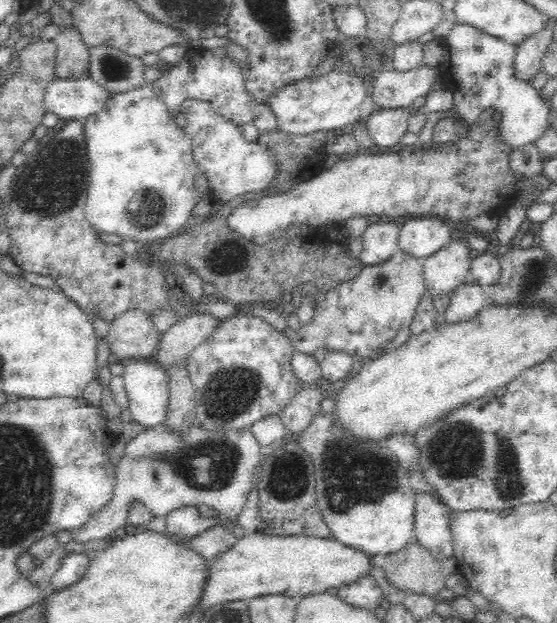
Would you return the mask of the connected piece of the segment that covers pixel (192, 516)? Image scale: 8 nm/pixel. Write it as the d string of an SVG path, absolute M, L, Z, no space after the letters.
M183 507L168 514L166 523L170 532L192 537L209 530L219 523L219 519L204 518L202 514L199 514L198 507Z

